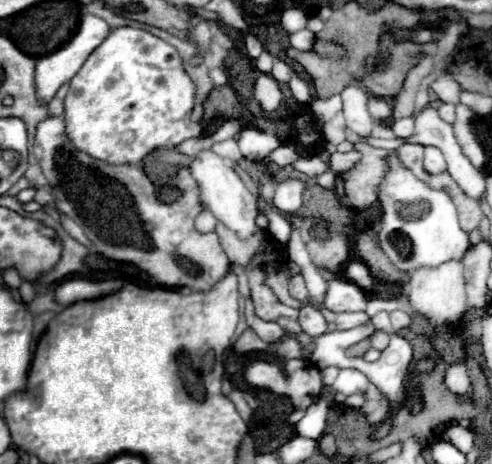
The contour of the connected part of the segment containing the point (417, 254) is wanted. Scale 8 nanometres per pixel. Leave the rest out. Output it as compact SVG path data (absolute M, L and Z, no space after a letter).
M396 154L386 158L388 170L378 184L378 200L382 218L378 222L378 242L390 262L404 270L414 272L420 266L436 266L444 260L460 260L470 248L468 234L458 224L456 206L444 190L430 188L418 180L412 170L402 166Z

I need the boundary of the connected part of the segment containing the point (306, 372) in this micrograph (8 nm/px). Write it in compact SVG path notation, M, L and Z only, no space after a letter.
M294 360L290 362L290 392L280 394L290 398L294 410L306 410L310 404L314 404L322 390L322 376L320 370L310 360Z

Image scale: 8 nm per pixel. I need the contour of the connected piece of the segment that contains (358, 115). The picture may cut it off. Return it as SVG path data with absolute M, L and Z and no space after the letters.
M352 80L344 86L344 90L340 92L342 96L342 104L344 104L344 116L346 116L346 126L356 132L360 138L368 138L374 126L374 118L368 112L368 96L362 90L362 86Z

